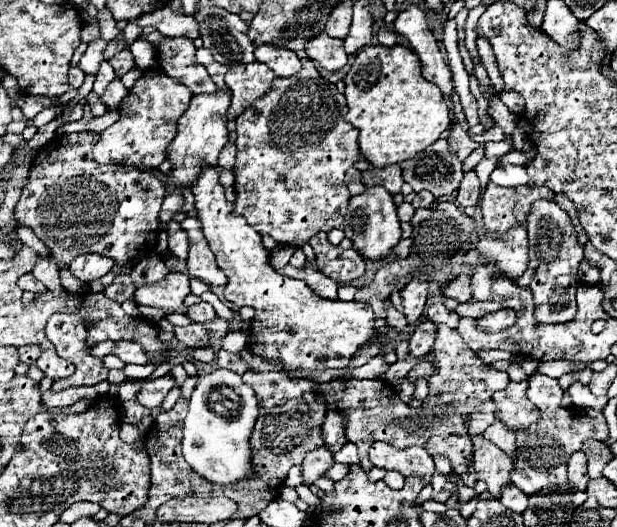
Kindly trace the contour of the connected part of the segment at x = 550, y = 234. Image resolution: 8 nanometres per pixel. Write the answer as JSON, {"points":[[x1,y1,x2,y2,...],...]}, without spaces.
{"points":[[537,200,531,208,527,222,529,232,529,266,535,270,535,278,529,284,535,298,535,320,543,324,565,324,573,320,577,312,577,268,583,260,583,246,577,240,571,218,555,202]]}

